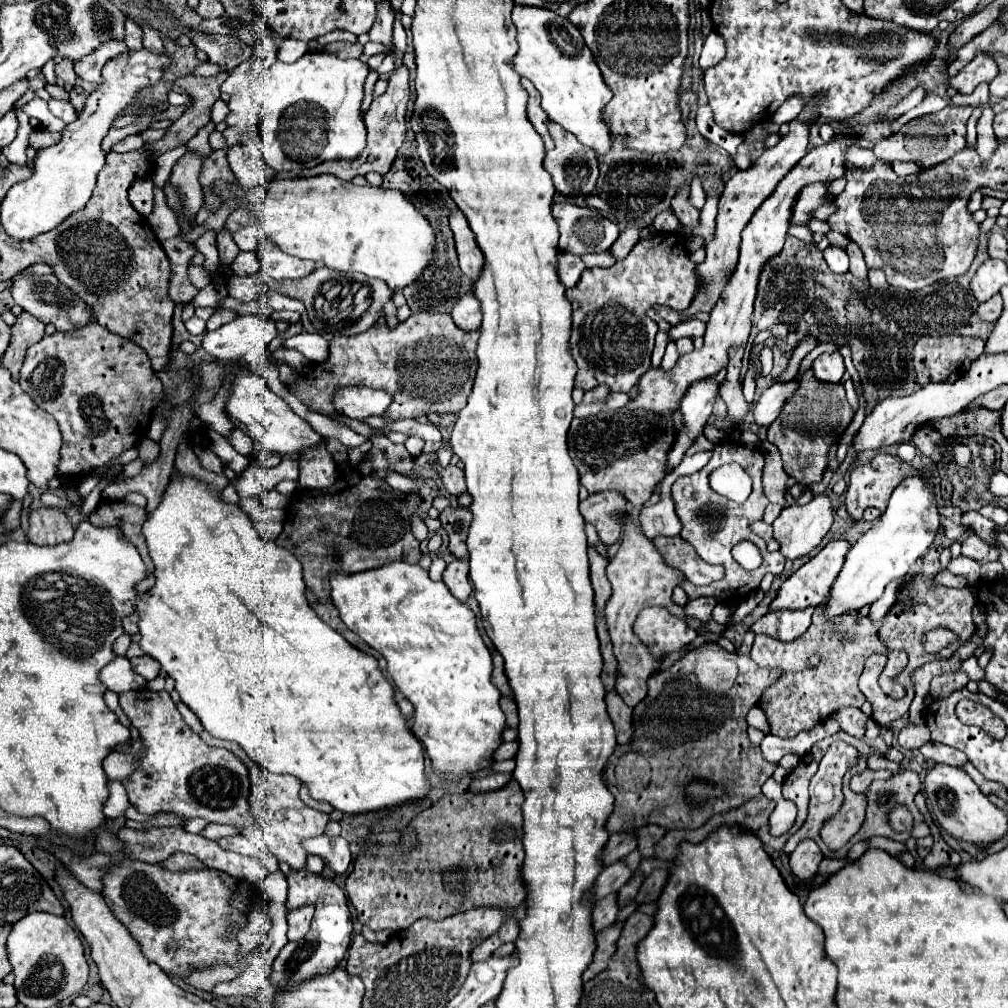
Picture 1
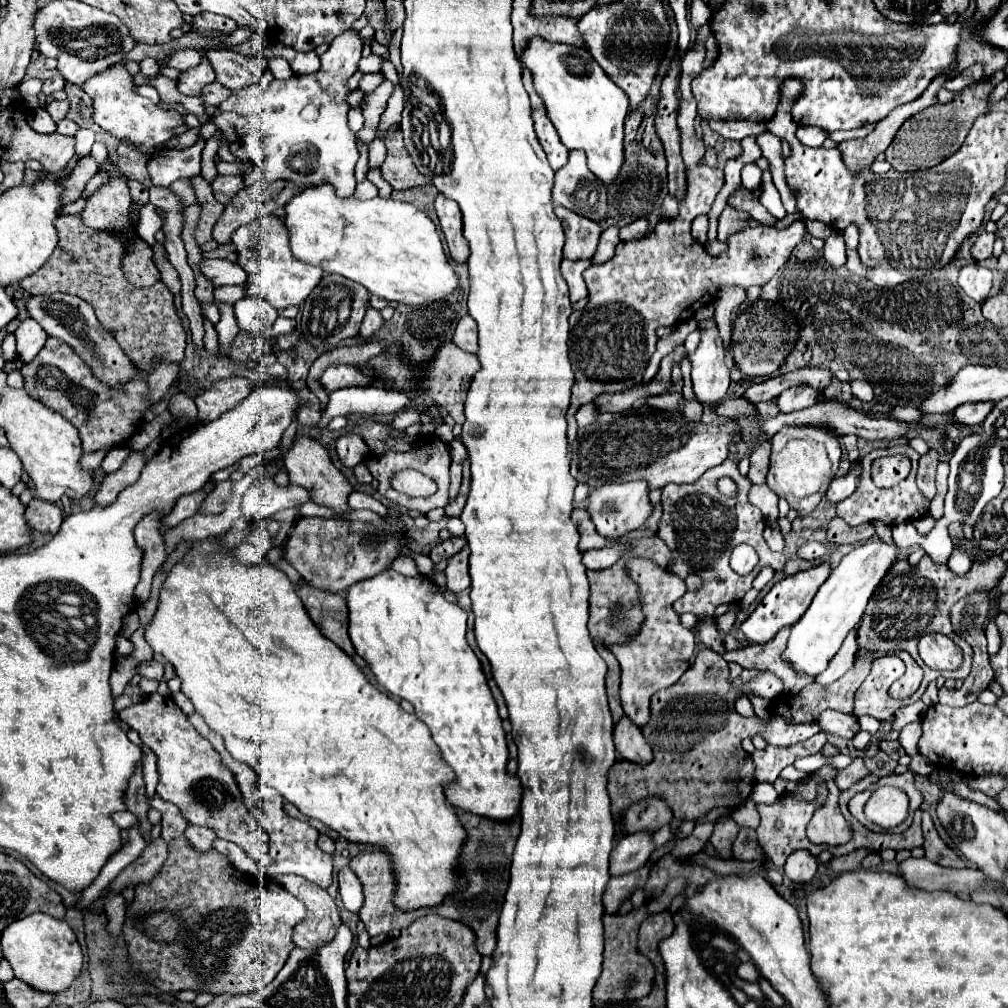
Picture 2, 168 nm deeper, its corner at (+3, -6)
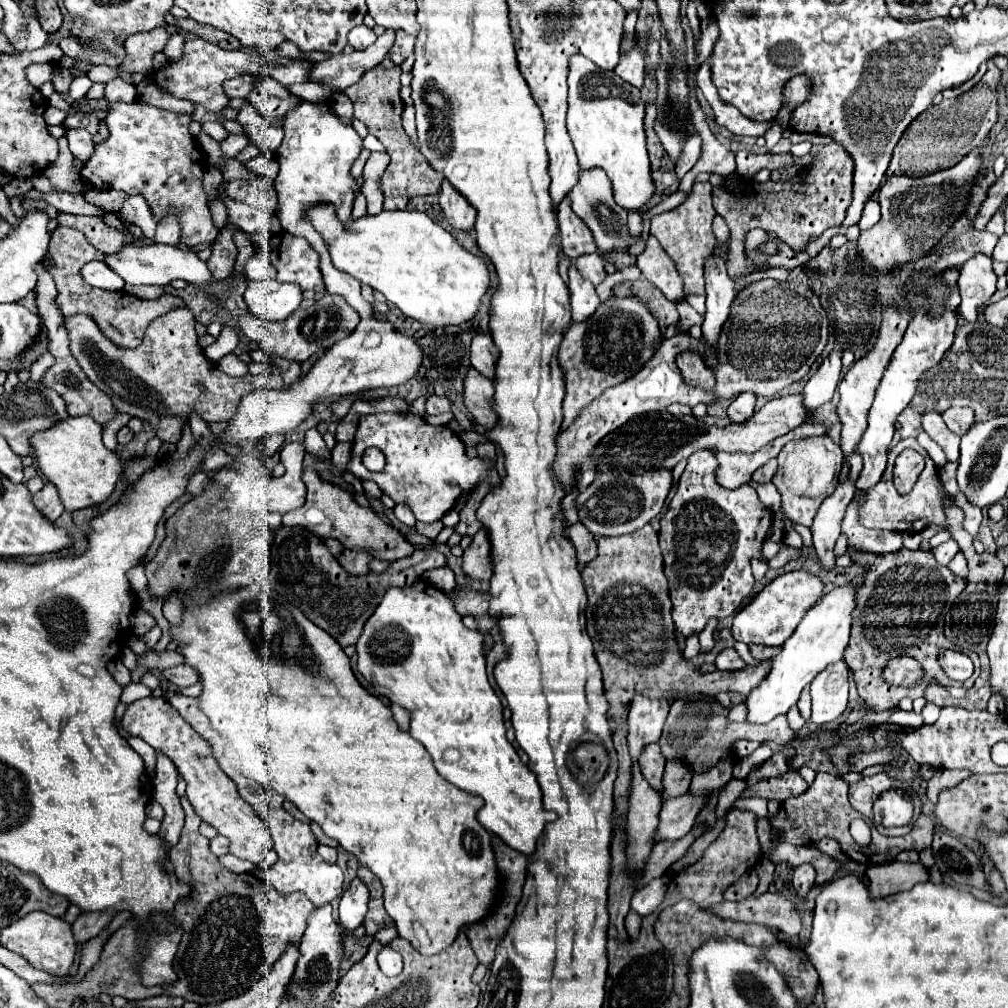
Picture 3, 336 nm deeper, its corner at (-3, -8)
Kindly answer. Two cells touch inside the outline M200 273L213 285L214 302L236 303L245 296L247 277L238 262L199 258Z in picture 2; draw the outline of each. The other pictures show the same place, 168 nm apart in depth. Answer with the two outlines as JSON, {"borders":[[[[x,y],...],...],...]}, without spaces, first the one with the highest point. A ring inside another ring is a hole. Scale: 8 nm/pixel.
{"borders":[[[[199,258],[198,270],[206,280],[211,281],[214,289],[222,286],[247,284],[247,274],[238,262],[233,263],[224,258]]],[[[247,284],[243,285],[231,285],[222,286],[220,288],[215,288],[214,292],[214,302],[228,302],[231,304],[236,303],[238,299],[245,296]]]]}

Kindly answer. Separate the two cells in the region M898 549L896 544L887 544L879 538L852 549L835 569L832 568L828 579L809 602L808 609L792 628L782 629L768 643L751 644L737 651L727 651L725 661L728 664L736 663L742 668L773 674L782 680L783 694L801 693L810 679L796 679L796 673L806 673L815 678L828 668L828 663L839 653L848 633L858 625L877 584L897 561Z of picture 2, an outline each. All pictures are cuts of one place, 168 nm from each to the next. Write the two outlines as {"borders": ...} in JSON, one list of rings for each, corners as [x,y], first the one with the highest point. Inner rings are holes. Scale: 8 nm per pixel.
{"borders":[[[[878,538],[860,544],[845,555],[839,565],[832,568],[828,579],[817,589],[805,613],[789,628],[781,661],[788,664],[793,672],[806,673],[814,678],[825,671],[831,659],[839,653],[848,633],[858,625],[877,584],[897,561],[898,549],[896,544],[887,544]]],[[[789,628],[782,629],[772,641],[764,644],[751,644],[737,651],[727,651],[725,661],[736,663],[746,669],[758,669],[760,672],[769,672],[782,680],[783,694],[796,695],[801,693],[810,683],[810,679],[796,679],[796,673],[788,664],[781,661],[781,654],[785,642],[789,637]]]]}

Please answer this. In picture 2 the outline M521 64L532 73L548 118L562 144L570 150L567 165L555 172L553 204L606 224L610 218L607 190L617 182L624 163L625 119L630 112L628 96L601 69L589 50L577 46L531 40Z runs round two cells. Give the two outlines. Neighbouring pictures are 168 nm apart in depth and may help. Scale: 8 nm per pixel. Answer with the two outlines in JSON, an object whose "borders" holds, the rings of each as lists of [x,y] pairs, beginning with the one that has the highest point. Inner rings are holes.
{"borders":[[[[531,40],[521,58],[521,64],[533,75],[536,92],[544,101],[548,118],[554,124],[562,144],[568,150],[586,153],[587,165],[593,176],[611,187],[615,185],[624,163],[625,119],[630,112],[628,96],[616,85],[590,55],[589,50],[561,43]]],[[[570,150],[567,165],[555,172],[551,196],[554,205],[565,207],[570,211],[574,211],[574,213],[582,215],[582,217],[597,221],[599,224],[606,224],[610,218],[607,190],[607,185],[597,180],[597,177],[590,172],[586,153],[582,150]]]]}

